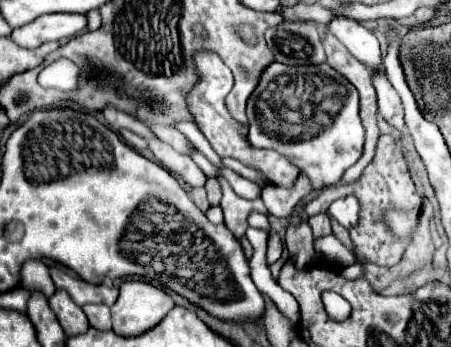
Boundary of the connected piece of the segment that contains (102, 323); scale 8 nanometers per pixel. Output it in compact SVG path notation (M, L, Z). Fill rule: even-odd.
M86 304L82 306L88 322L92 328L108 330L110 328L110 308L104 304Z

